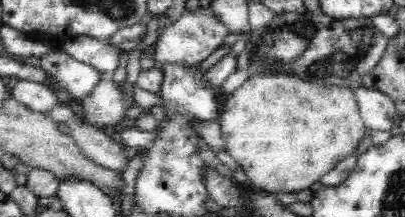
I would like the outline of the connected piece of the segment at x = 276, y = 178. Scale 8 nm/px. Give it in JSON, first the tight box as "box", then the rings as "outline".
{"box":[219,72,366,194],"outline":[[[289,72],[251,76],[223,100],[221,110],[219,129],[225,151],[246,174],[247,184],[271,194],[310,188],[341,160],[355,155],[366,130],[353,90],[336,84],[329,88],[313,82],[303,82]]]}

